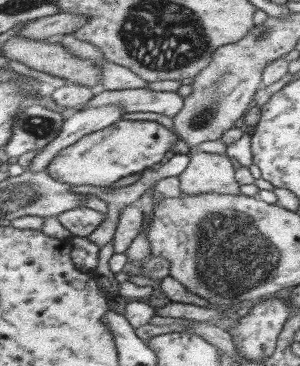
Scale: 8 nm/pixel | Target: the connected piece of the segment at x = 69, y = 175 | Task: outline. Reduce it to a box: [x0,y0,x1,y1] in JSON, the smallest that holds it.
[48,120,176,187]

